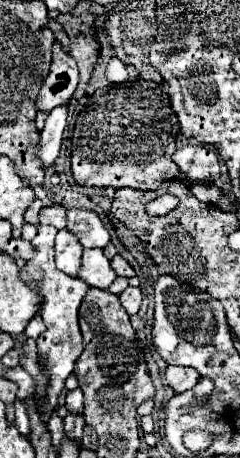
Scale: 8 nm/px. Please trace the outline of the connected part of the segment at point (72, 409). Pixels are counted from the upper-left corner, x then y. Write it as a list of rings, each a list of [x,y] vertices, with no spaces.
[[[76,388],[72,392],[66,394],[66,408],[70,414],[82,414],[84,406],[82,406],[82,390]]]

